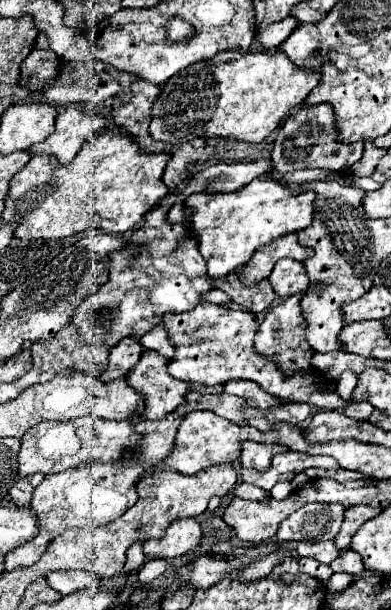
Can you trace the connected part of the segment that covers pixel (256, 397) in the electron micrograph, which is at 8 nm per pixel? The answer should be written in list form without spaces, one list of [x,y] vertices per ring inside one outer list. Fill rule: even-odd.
[[[233,380],[225,383],[225,393],[245,397],[251,403],[257,403],[257,407],[261,407],[261,409],[271,407],[273,403],[283,403],[281,399],[277,399],[277,397],[261,391],[261,387],[257,387],[257,383],[249,380]]]

